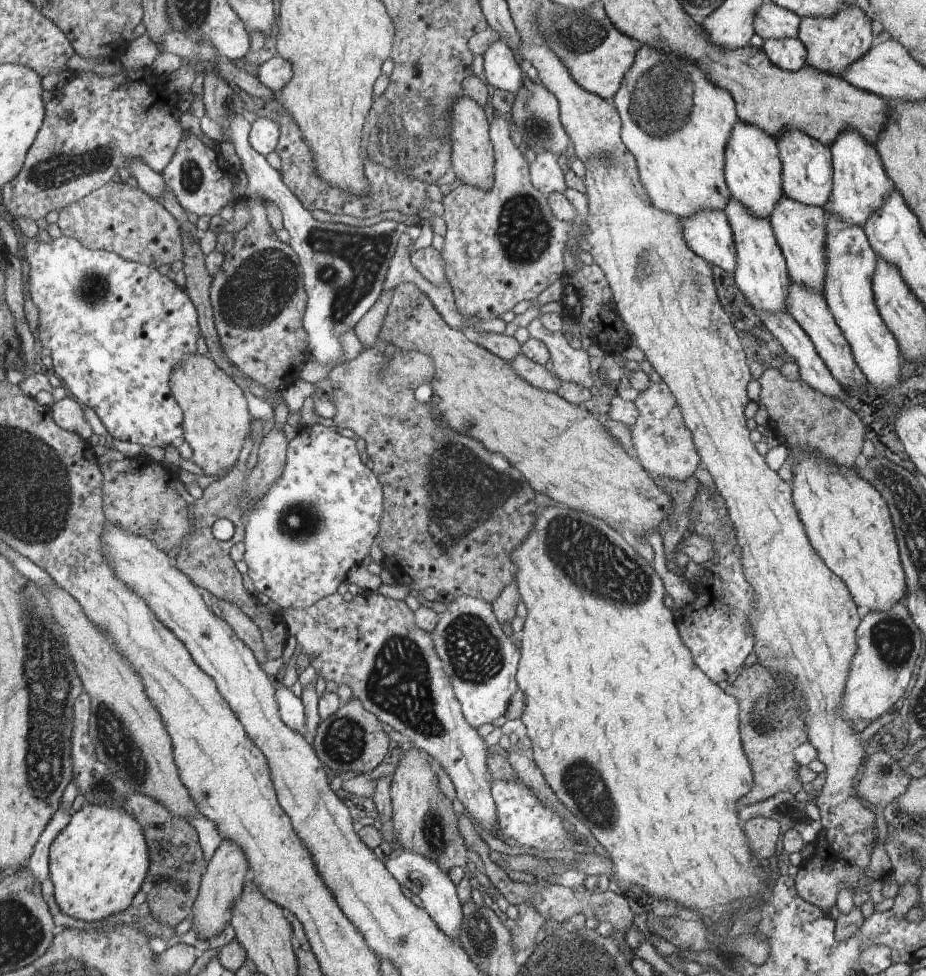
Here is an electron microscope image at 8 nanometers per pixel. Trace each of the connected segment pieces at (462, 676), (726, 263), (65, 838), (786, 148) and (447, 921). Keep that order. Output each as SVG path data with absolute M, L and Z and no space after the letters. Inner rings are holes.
M454 597L440 616L431 634L470 726L478 728L505 716L510 694L515 694L519 688L516 670L520 668L521 656L520 648L516 648L500 628L492 604L482 598Z
M698 210L681 220L682 238L694 254L732 274L737 270L733 227L724 210Z
M85 803L49 848L49 876L58 908L84 922L104 920L126 910L142 888L150 864L142 824L122 806Z
M788 130L786 134L776 139L780 147L782 184L786 196L802 204L824 207L831 198L833 189L831 147L824 146L822 142L800 130Z
M404 851L396 858L389 858L384 865L401 886L406 886L412 894L420 897L423 909L437 923L438 928L444 934L448 934L454 942L461 944L458 938L460 938L460 924L462 924L462 906L456 896L456 886L437 862L432 862L430 858L424 858L422 854L416 852Z

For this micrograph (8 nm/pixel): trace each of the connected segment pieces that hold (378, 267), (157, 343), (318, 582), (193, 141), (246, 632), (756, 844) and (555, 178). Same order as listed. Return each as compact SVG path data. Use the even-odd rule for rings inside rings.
M242 114L238 116L228 116L226 120L210 120L205 116L201 121L201 132L206 134L208 138L212 138L219 143L229 140L234 145L236 154L238 154L241 162L241 169L247 174L248 183L246 186L245 198L252 201L253 198L266 198L274 202L280 208L283 216L283 228L290 233L288 243L297 252L301 261L301 267L305 274L306 290L309 293L309 304L306 305L305 328L308 335L311 360L316 360L318 364L326 364L326 366L338 365L344 356L344 348L340 344L340 336L346 334L348 330L352 330L362 320L362 317L377 301L381 295L384 279L388 272L388 266L396 244L402 234L408 234L412 240L420 238L421 227L407 226L404 223L396 221L381 221L371 226L350 226L342 223L321 222L314 219L311 211L306 210L300 199L286 186L282 180L281 173L272 168L266 161L266 157L254 150L250 144L249 134L252 126Z
M62 235L59 238L52 238L50 242L43 242L38 237L28 239L24 245L24 260L29 285L27 290L39 311L39 323L34 335L36 340L42 343L43 348L50 349L53 360L52 374L60 378L68 394L84 407L92 408L113 438L124 442L126 440L136 442L140 446L160 446L160 440L162 440L161 447L164 449L166 446L179 448L185 441L184 411L174 398L169 382L172 370L178 366L178 360L180 360L178 356L188 356L197 352L196 344L200 338L201 326L198 326L198 311L194 308L193 300L186 296L186 292L178 288L170 278L162 276L158 269L142 262L126 260L121 255L107 250L90 250L89 247L78 242L78 238L70 238L70 236Z
M321 423L300 429L298 435L289 442L288 464L285 466L281 478L278 478L278 481L270 486L270 489L266 492L266 496L262 500L258 500L258 503L254 502L252 504L248 500L248 490L245 485L240 495L240 502L238 502L238 506L242 510L245 527L244 540L242 541L245 546L243 559L248 565L247 573L252 579L252 584L254 584L257 592L266 594L272 602L276 602L282 609L308 608L308 606L320 601L321 598L333 595L338 590L338 586L346 580L348 570L354 564L360 564L370 554L374 536L378 532L378 522L380 522L380 516L382 516L382 487L382 483L377 475L372 474L372 470L362 462L362 456L360 456L358 448L356 448L352 436L350 438L348 436L340 436L338 432L334 432L334 428L326 428Z
M186 134L182 138L181 144L178 146L177 152L174 154L173 160L161 172L165 186L170 188L174 193L180 206L185 211L194 212L196 216L214 216L222 210L222 206L230 204L230 200L238 200L236 193L232 196L232 182L222 168L218 168L218 156L212 148L208 148L200 138L196 138L194 134Z
M219 600L217 605L222 609L226 622L230 622L238 638L254 651L258 662L266 662L268 659L265 644L258 625L234 603Z
M754 817L744 823L744 831L749 836L750 850L756 858L770 858L775 854L780 838L780 823L768 817Z
M552 152L537 154L534 161L529 164L528 171L534 188L546 196L558 192L564 193L567 189L562 168L558 165L557 156Z

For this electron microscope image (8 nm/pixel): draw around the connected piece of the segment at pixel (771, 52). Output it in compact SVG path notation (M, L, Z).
M798 37L765 39L763 49L770 62L784 70L797 71L807 64L806 46Z

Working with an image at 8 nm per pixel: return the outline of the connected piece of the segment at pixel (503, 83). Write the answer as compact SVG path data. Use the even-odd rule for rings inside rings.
M501 39L492 42L489 50L483 54L483 79L488 83L489 87L494 87L506 92L516 93L524 84L522 80L522 72L525 71L521 59L517 59L512 49Z

